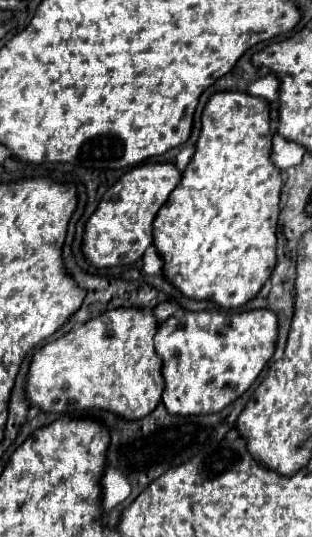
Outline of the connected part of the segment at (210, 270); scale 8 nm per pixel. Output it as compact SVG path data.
M225 91L225 93L215 93L203 113L201 113L201 133L195 145L195 155L191 157L189 165L183 171L183 179L179 181L179 187L175 187L175 191L171 191L171 199L167 199L167 203L159 209L159 215L155 217L153 223L153 245L157 249L157 253L161 255L161 259L165 261L163 265L163 277L177 289L181 291L187 299L193 301L211 301L221 309L237 309L241 305L245 305L249 299L253 299L261 285L269 279L273 267L275 267L275 229L277 229L277 215L279 215L279 193L281 193L281 171L273 167L273 163L269 161L269 149L271 149L271 129L269 129L269 109L267 109L267 101L259 99L259 97L251 97L247 93L237 93L237 91Z

